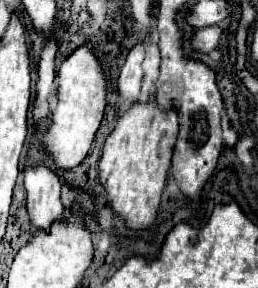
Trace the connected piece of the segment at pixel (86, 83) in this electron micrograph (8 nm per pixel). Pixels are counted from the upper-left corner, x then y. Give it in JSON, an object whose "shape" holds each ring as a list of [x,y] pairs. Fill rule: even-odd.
{"shape":[[[77,48],[59,68],[57,74],[57,108],[51,112],[51,124],[41,138],[41,148],[51,156],[57,170],[79,166],[89,154],[95,132],[103,120],[107,80],[99,60],[89,48]]]}

